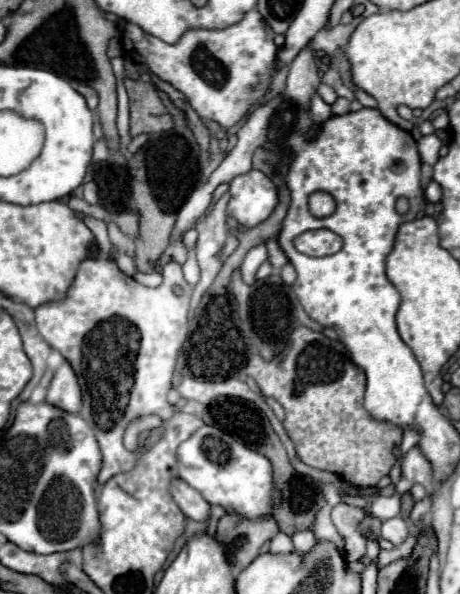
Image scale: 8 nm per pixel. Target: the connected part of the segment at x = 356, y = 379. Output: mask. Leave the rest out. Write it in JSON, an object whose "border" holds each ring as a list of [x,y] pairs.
{"border":[[[298,327],[290,335],[288,347],[272,361],[264,361],[260,355],[252,355],[246,373],[258,383],[262,395],[278,399],[286,409],[284,427],[290,439],[296,443],[298,457],[306,465],[344,475],[342,479],[358,487],[374,487],[384,475],[390,473],[392,465],[396,463],[394,447],[402,441],[402,429],[390,423],[378,423],[364,411],[362,399],[366,375],[350,361],[346,347],[340,341],[332,341],[324,333],[316,333],[308,327]]]}

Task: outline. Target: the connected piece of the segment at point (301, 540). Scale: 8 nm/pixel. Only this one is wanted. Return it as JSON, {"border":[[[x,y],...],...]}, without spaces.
{"border":[[[296,531],[296,533],[292,535],[292,541],[294,541],[294,549],[296,549],[298,553],[306,555],[306,553],[314,547],[316,537],[312,535],[312,531]]]}

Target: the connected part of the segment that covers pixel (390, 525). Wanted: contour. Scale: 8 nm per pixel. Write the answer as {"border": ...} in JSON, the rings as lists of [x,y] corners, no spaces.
{"border":[[[394,517],[382,523],[382,537],[392,541],[394,545],[400,545],[408,537],[408,523],[402,517]]]}

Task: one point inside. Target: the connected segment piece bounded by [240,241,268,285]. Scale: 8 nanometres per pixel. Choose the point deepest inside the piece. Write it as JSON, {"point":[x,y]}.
{"point":[257,255]}

